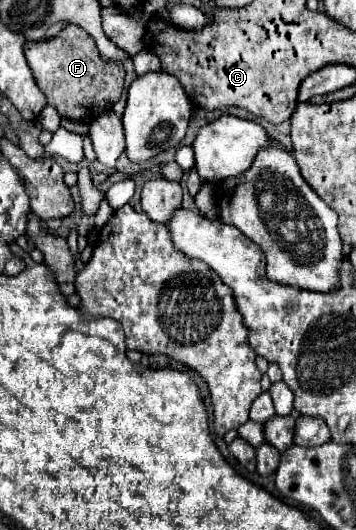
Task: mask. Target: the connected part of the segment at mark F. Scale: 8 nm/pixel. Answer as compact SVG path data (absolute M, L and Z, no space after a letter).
M67 25L57 37L27 41L25 57L37 87L63 119L77 123L93 123L101 113L111 111L123 93L125 69L121 65L105 65L99 57L95 41L77 25Z

